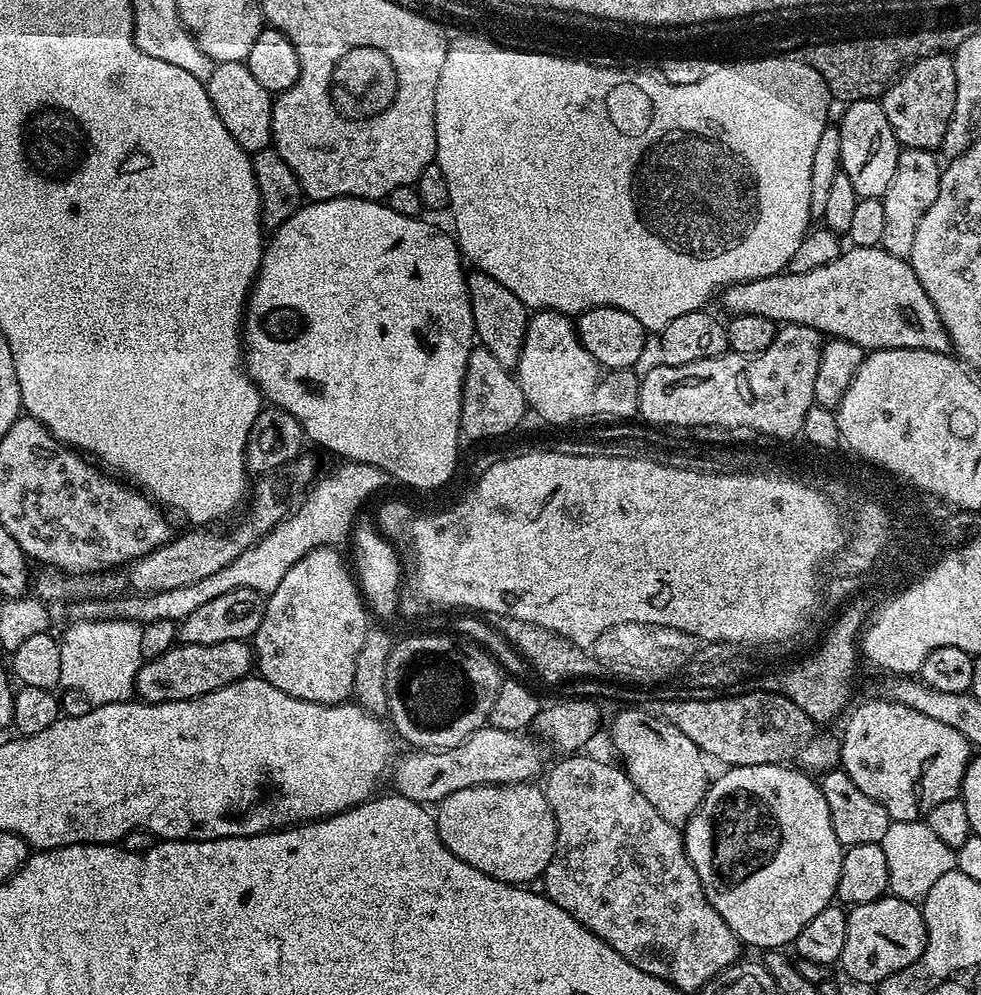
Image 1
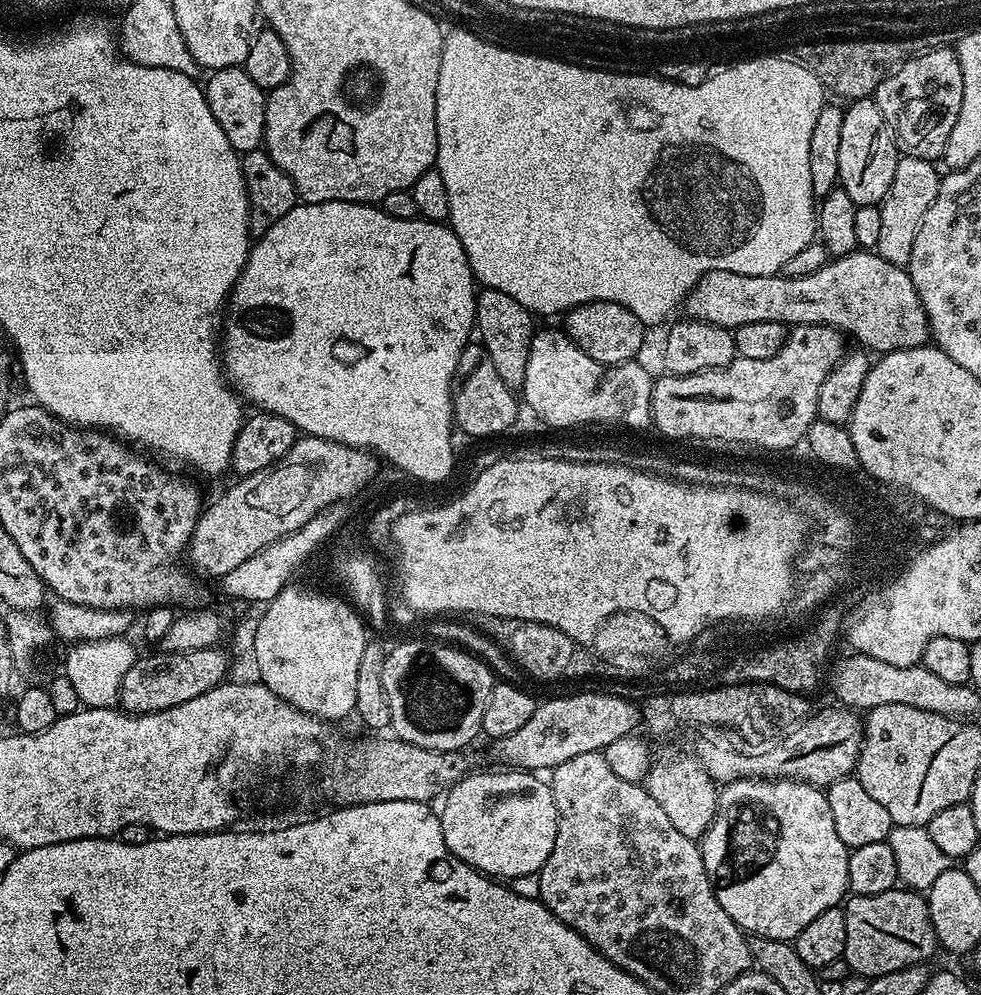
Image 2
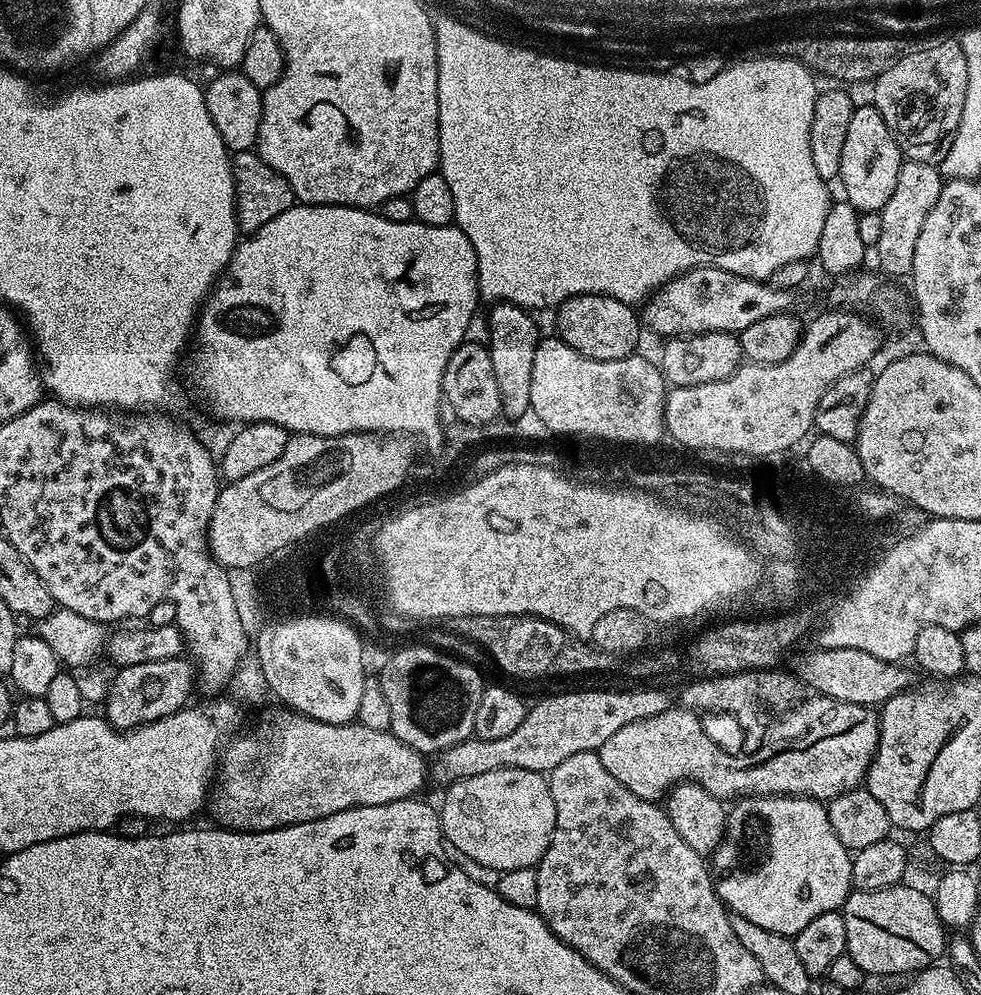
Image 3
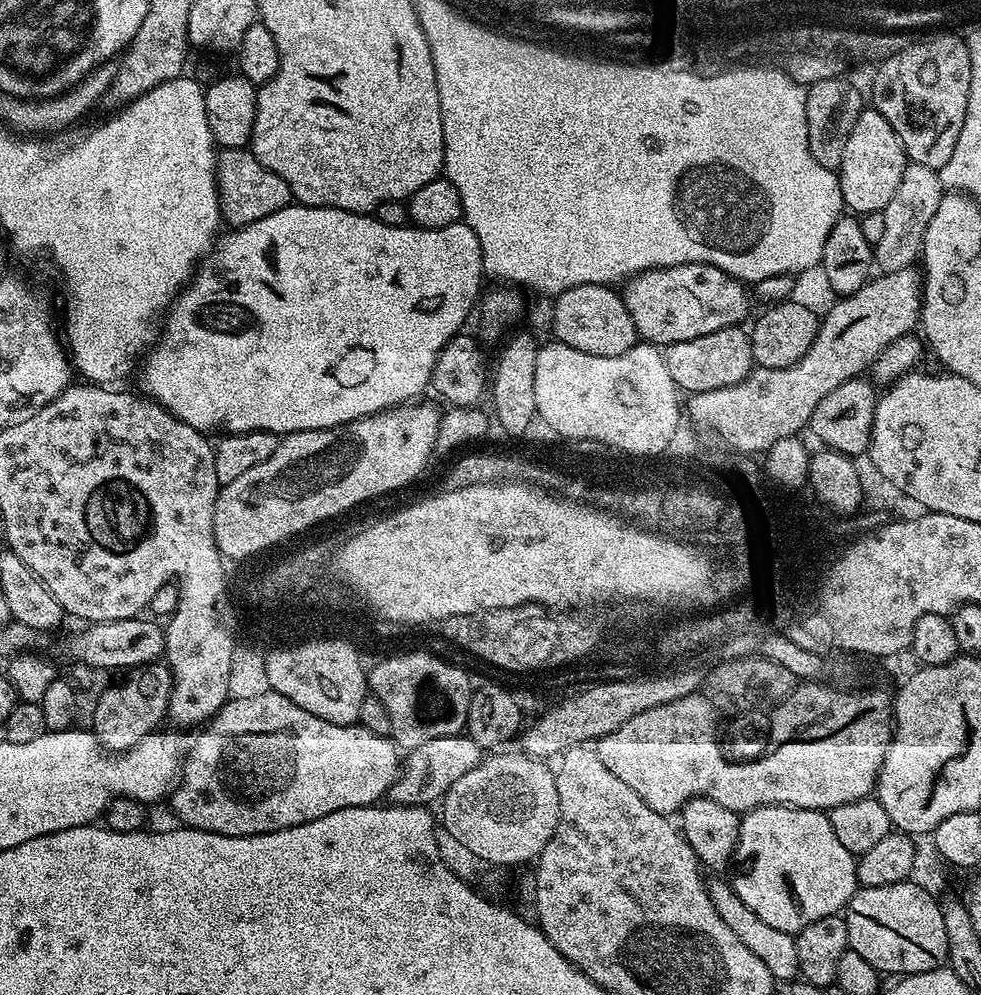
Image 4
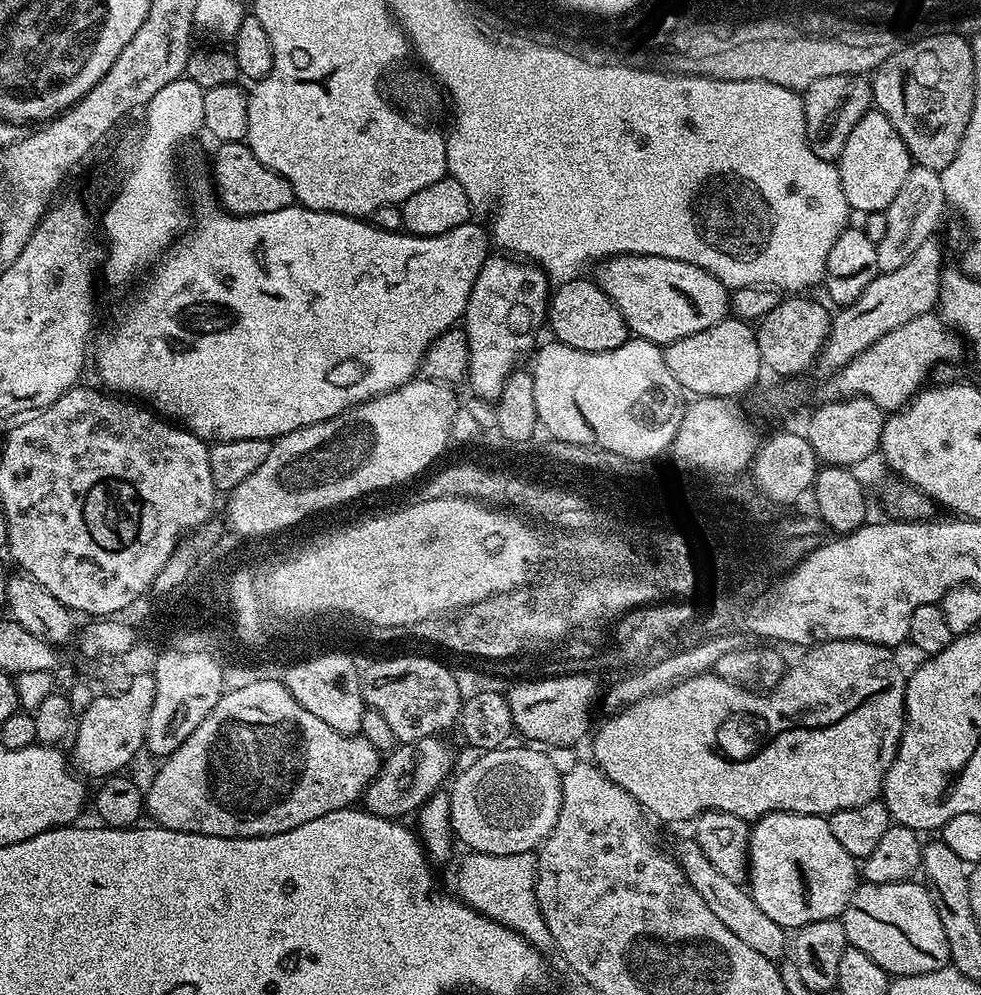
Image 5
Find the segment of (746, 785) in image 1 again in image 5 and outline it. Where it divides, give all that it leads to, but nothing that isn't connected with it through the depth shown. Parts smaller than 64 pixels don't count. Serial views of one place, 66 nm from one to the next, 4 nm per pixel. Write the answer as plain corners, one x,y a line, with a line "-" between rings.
772,812
755,821
748,833
746,887
762,914
774,918
774,922
778,922
778,926
785,930
795,930
810,922
843,917
846,906
858,887
858,864
842,846
842,842
834,838
825,817

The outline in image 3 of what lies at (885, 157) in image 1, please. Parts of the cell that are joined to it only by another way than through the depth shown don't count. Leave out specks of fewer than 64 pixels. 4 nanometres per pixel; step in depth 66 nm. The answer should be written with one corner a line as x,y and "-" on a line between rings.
853,107
852,117
846,129
838,175
838,184
844,187
843,199
853,204
859,213
879,212
882,206
886,206
890,194
894,194
898,170
902,163
895,134
888,129
877,108
867,107

